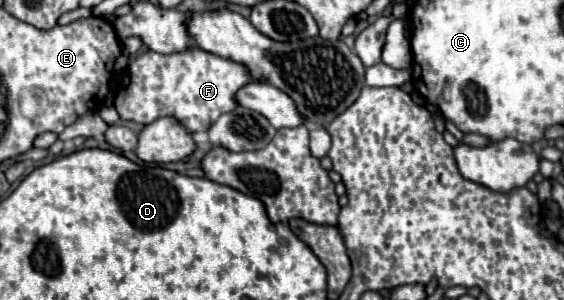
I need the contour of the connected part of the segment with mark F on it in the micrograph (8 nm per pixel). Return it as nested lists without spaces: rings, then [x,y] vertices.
[[[197,46],[175,54],[157,54],[147,50],[129,62],[121,76],[113,106],[121,120],[133,120],[139,124],[151,124],[159,116],[175,116],[187,132],[193,134],[209,130],[221,114],[235,110],[239,106],[235,94],[251,82],[265,80],[255,80],[247,66],[209,54]]]

